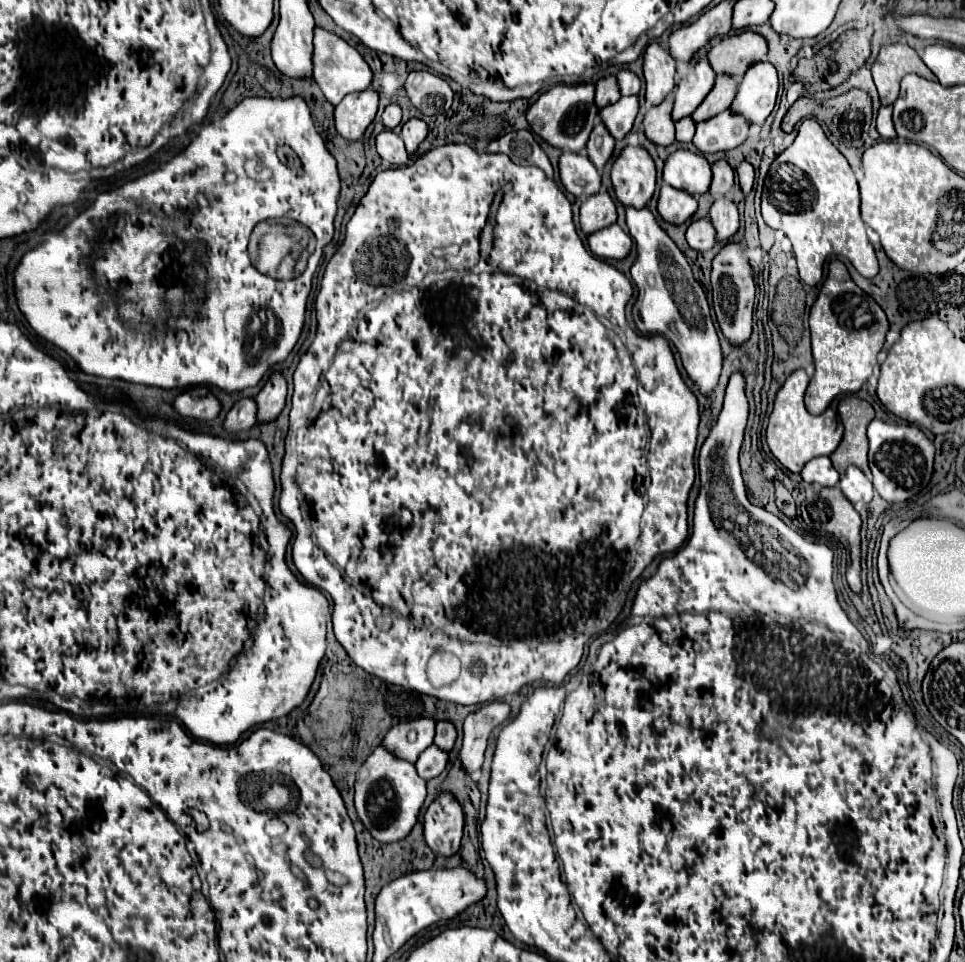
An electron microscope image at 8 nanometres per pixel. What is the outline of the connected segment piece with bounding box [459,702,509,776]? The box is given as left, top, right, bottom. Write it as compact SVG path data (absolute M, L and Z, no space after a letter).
M491 702L471 712L463 724L463 746L459 750L459 760L463 770L471 776L483 764L483 752L487 748L487 738L491 730L503 724L509 716L509 706L505 702Z

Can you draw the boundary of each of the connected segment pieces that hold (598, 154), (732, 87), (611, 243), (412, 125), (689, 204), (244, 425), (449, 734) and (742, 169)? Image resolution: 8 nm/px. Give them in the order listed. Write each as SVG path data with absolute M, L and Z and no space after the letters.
M597 122L591 136L589 136L589 142L587 142L587 156L589 156L589 160L595 164L595 168L599 172L603 170L603 166L611 158L613 148L615 148L613 136L609 136L607 128L601 122Z
M717 76L713 90L707 94L707 98L701 102L701 106L691 114L693 122L705 122L723 110L727 110L735 98L737 82L731 76Z
M611 224L589 236L589 248L595 256L607 260L623 260L629 256L633 240L617 224Z
M411 118L409 122L405 122L401 136L403 136L403 142L407 146L407 152L413 154L427 136L427 124L419 118Z
M667 184L661 186L661 194L657 200L657 212L665 222L683 224L687 222L697 210L697 200L687 192L675 190Z
M243 398L235 402L235 406L227 412L223 420L223 428L231 434L249 430L255 424L255 410L257 410L257 404L251 398Z
M439 720L437 722L437 732L435 732L435 746L449 752L453 748L453 744L455 744L455 738L457 738L455 726L451 722L447 722L447 720Z
M741 162L737 166L737 178L739 178L739 186L741 186L743 194L749 194L753 188L753 178L755 178L753 166L749 162Z

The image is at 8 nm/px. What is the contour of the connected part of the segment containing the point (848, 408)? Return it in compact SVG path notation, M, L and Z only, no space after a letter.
M845 396L839 406L837 414L843 422L845 434L837 450L829 456L833 462L833 468L837 468L839 474L847 470L847 466L857 466L865 474L869 472L867 466L867 424L875 418L873 406L857 396Z

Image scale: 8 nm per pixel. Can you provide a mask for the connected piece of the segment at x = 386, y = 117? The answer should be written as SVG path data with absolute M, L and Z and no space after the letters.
M389 104L385 108L385 112L383 112L383 124L385 124L385 128L393 130L395 126L399 126L399 122L401 122L401 108L399 108L399 104Z

